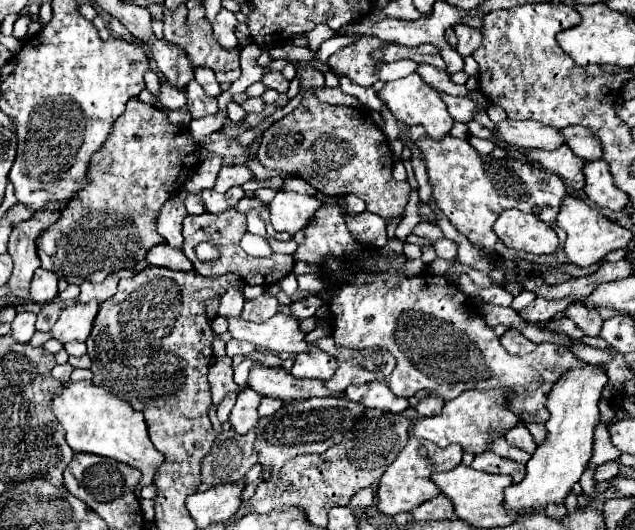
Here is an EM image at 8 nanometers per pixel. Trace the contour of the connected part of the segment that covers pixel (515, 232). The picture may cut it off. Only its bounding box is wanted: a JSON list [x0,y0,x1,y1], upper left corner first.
[493,209,557,252]

